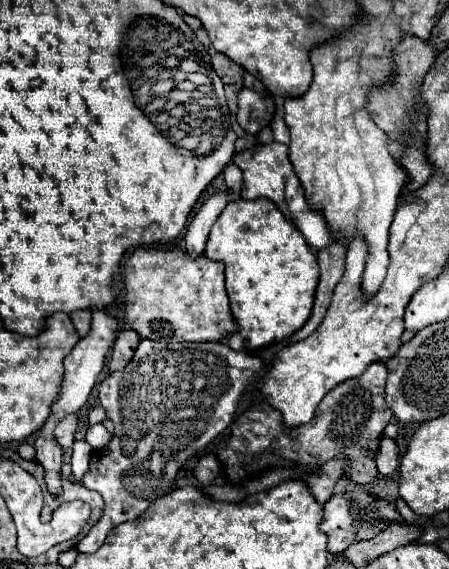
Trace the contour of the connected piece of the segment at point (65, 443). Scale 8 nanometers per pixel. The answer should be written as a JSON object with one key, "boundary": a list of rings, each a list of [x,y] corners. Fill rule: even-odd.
{"boundary":[[[67,414],[63,418],[61,424],[57,424],[55,428],[55,438],[63,448],[71,448],[73,446],[73,432],[77,430],[79,424],[79,416],[77,414]]]}

